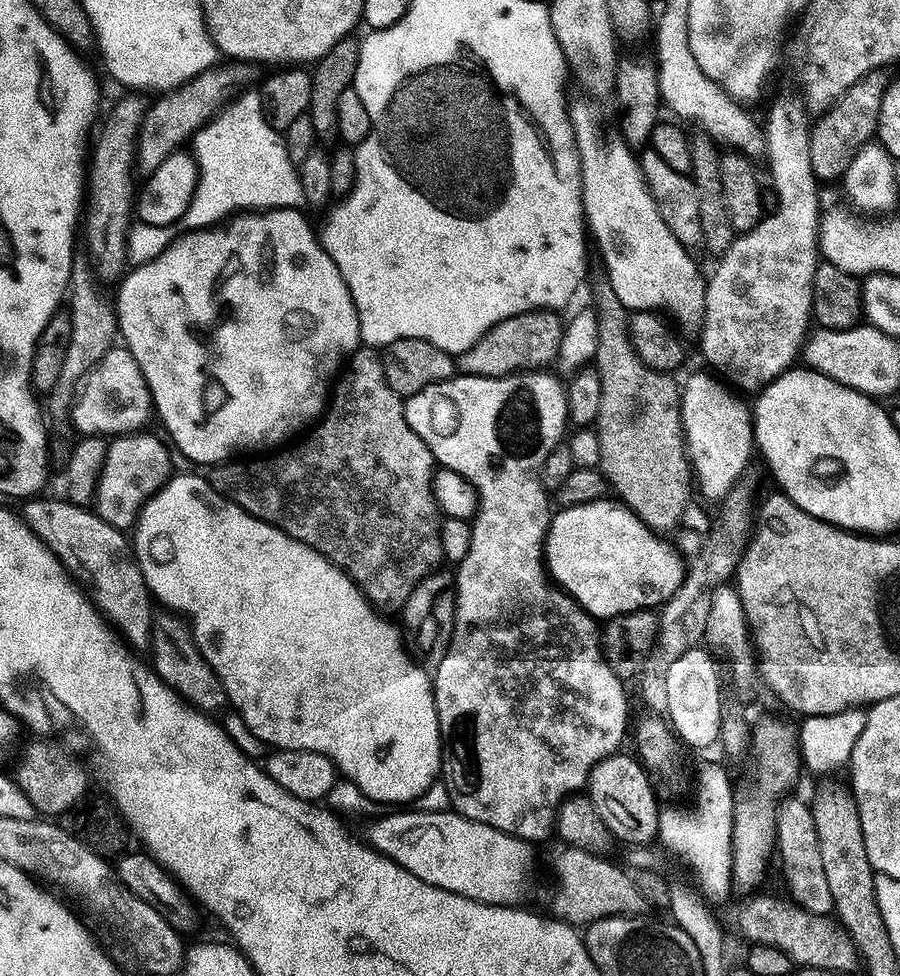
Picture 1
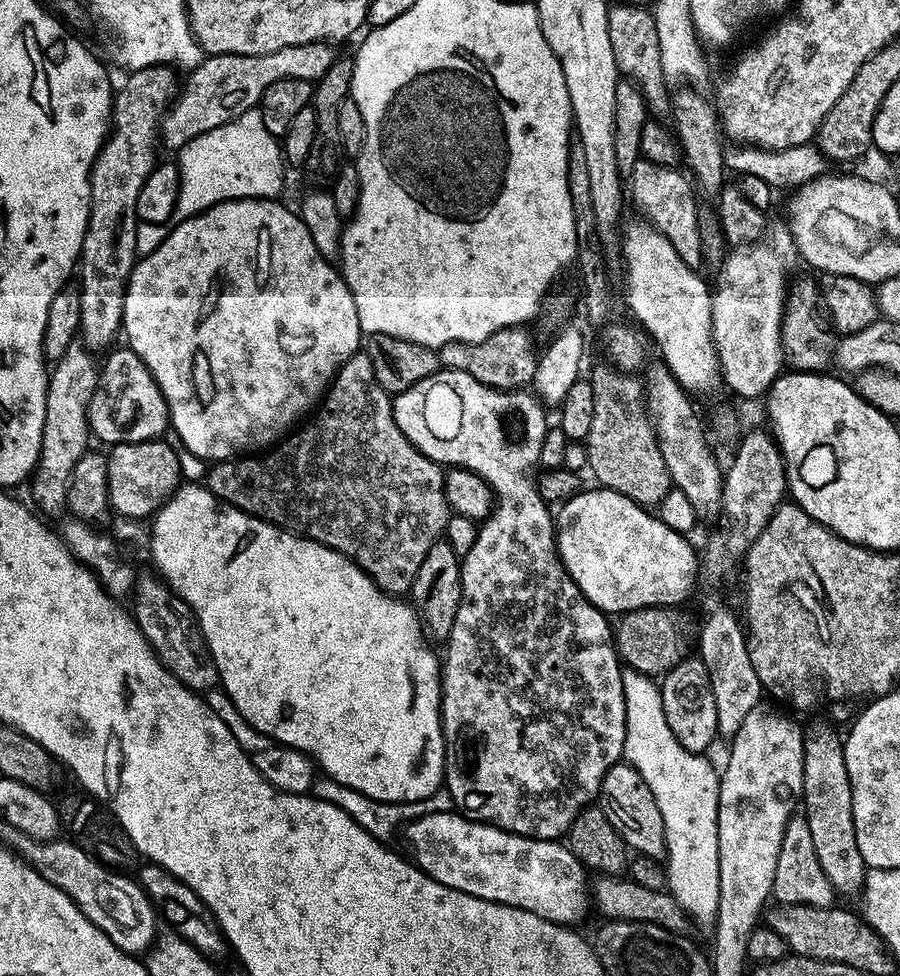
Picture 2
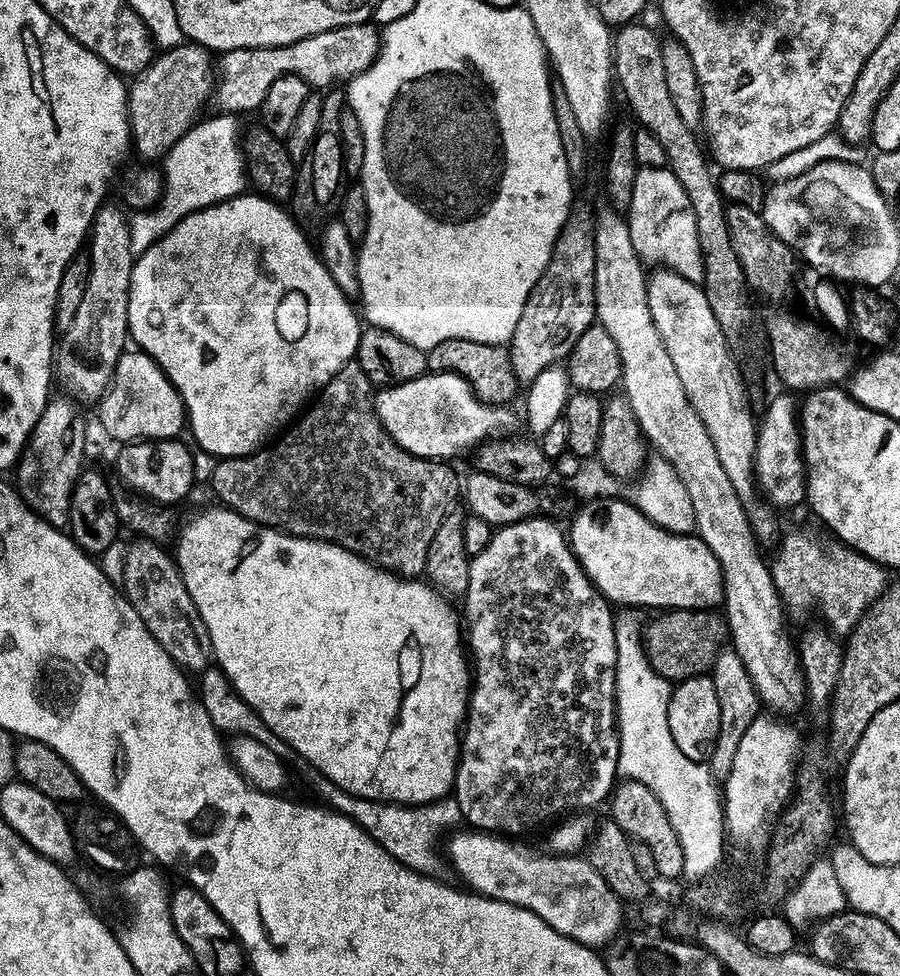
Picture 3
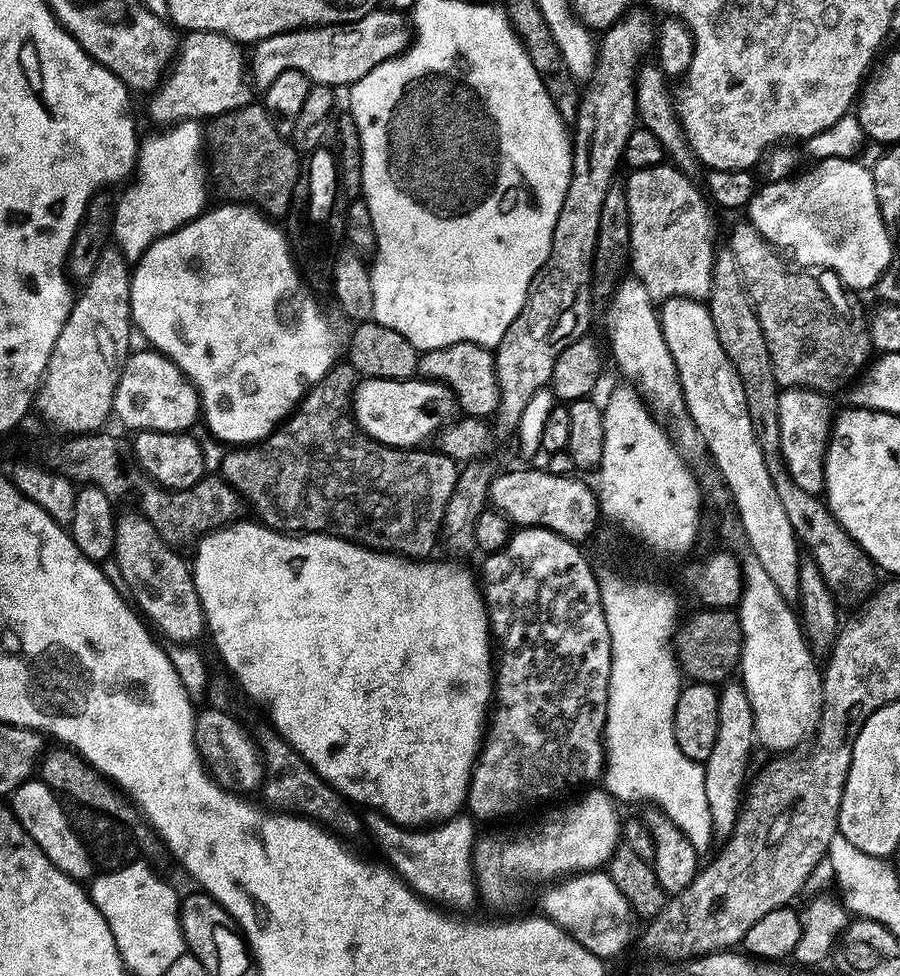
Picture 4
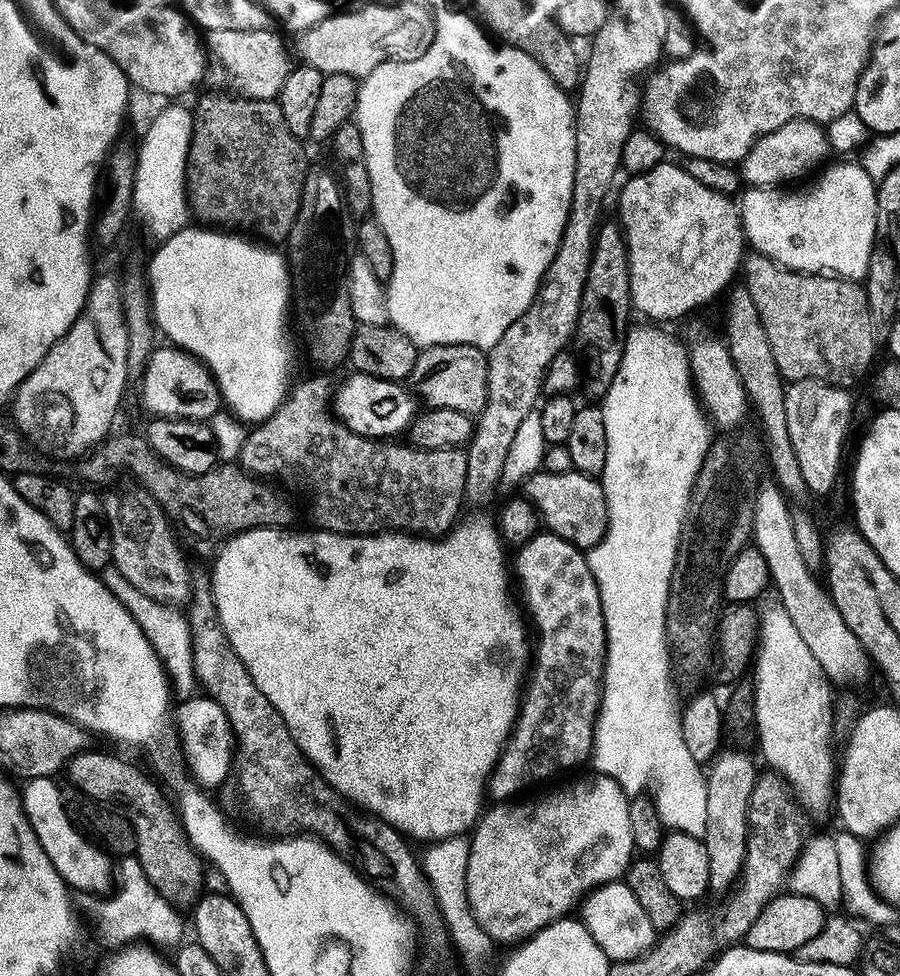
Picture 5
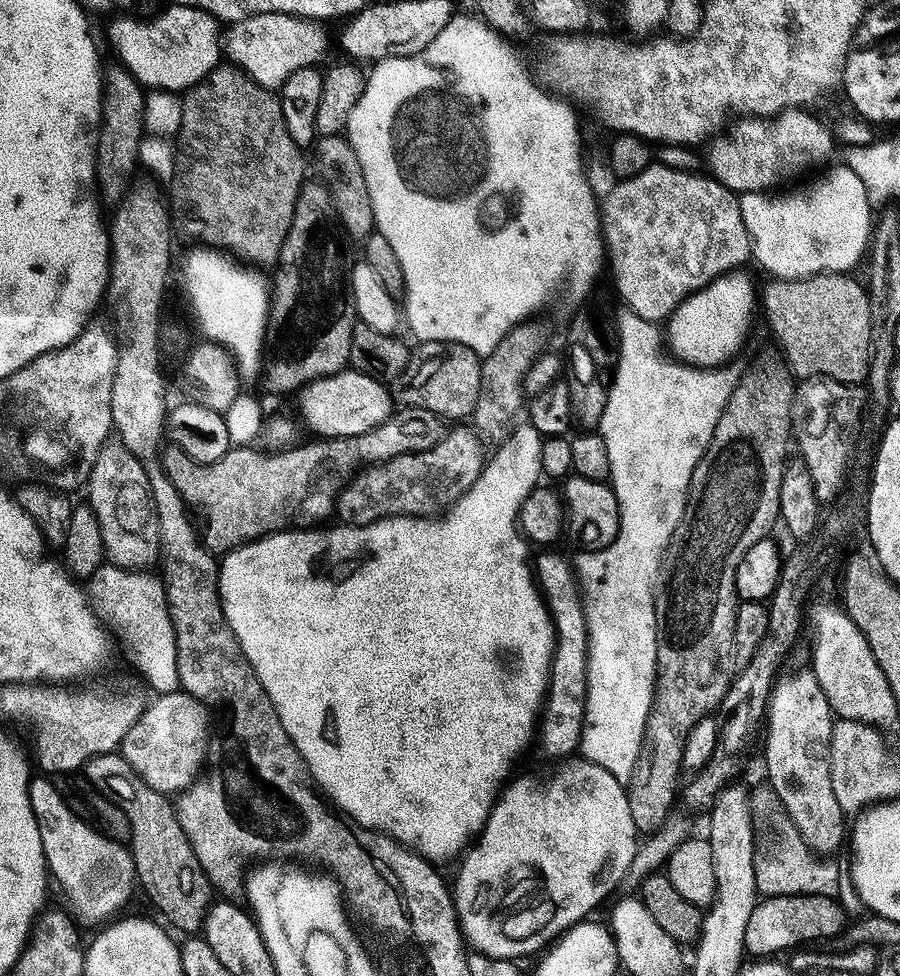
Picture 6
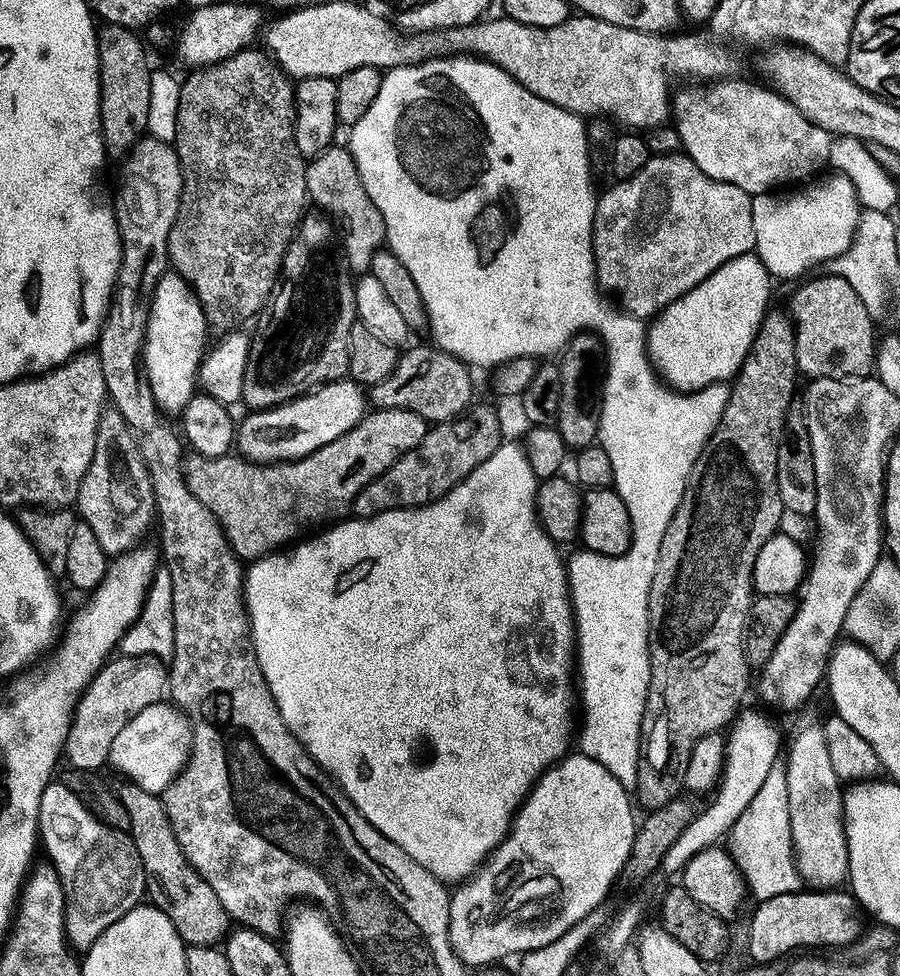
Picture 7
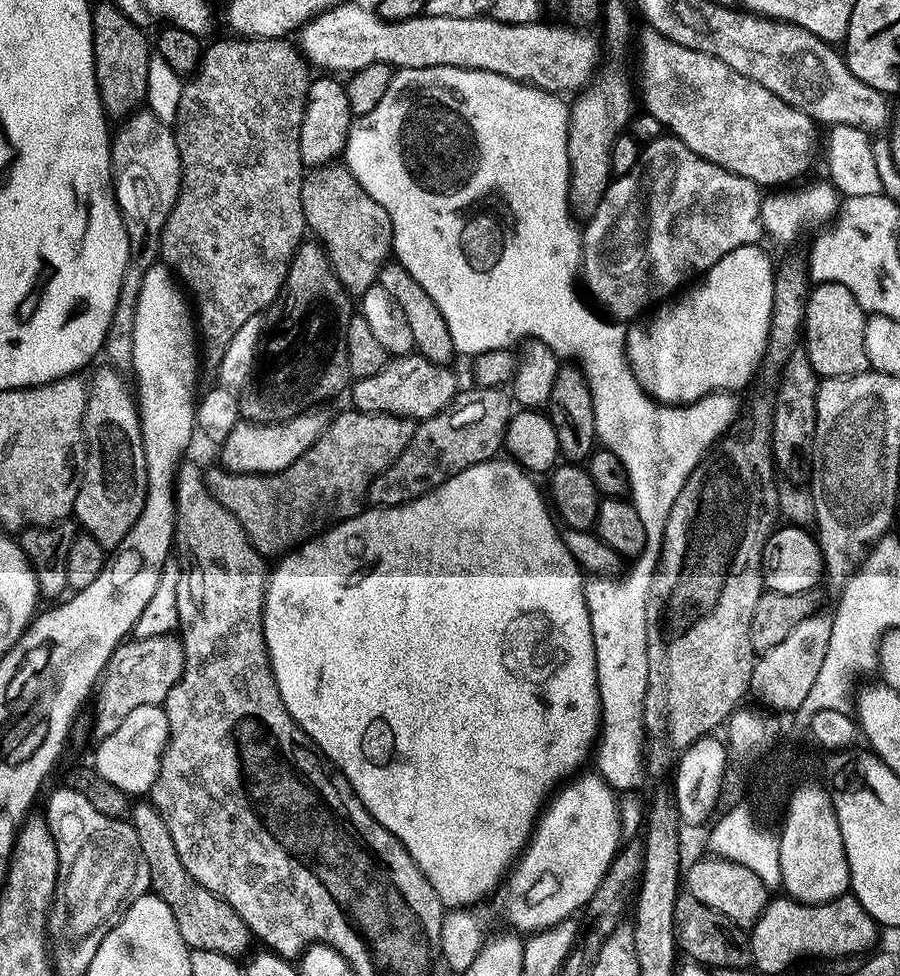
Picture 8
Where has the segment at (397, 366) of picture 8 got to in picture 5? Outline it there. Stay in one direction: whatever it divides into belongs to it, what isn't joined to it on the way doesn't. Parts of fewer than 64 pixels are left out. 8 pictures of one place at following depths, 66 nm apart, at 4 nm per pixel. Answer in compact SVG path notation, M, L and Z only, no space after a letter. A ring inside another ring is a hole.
M435 344L429 348L421 347L417 351L414 370L408 376L407 383L423 403L425 400L428 408L479 414L487 398L487 362L487 355L469 344Z

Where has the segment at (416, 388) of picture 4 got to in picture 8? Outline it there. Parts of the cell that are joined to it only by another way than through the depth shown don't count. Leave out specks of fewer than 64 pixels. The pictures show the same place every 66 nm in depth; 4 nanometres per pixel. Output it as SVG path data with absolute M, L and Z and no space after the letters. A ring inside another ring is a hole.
M320 410L299 412L289 420L277 419L274 424L240 418L224 442L219 445L219 463L229 472L242 474L281 472L286 470L286 466L293 464L318 439L325 427L326 417L324 418Z

